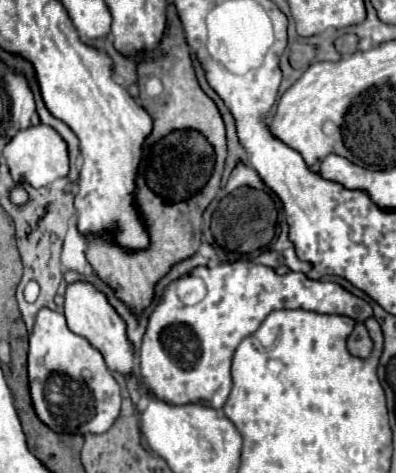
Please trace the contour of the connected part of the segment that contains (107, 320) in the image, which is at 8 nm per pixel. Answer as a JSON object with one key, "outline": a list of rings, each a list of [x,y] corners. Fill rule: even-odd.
{"outline":[[[73,283],[67,285],[67,293],[65,293],[65,319],[67,319],[67,327],[85,337],[95,349],[99,349],[99,353],[103,355],[107,367],[111,371],[119,371],[123,375],[131,373],[135,367],[135,357],[133,357],[133,349],[131,343],[125,335],[125,323],[123,319],[117,315],[117,311],[107,303],[105,295],[95,291],[93,285],[89,283]]]}

